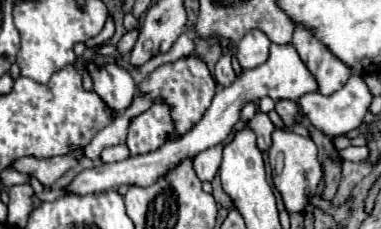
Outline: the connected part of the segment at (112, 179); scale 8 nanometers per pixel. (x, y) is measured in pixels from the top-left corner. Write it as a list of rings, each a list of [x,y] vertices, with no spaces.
[[[272,44],[270,58],[256,68],[242,70],[242,74],[236,76],[236,80],[230,86],[216,92],[216,96],[214,96],[210,108],[206,110],[206,114],[202,116],[202,120],[198,124],[194,124],[190,130],[186,130],[186,134],[178,134],[176,138],[168,140],[164,146],[160,146],[158,150],[154,150],[150,154],[132,156],[122,162],[100,164],[96,168],[82,170],[66,190],[70,190],[72,194],[94,194],[94,192],[102,192],[102,190],[118,190],[122,184],[152,186],[154,182],[158,182],[158,178],[166,178],[166,174],[170,174],[170,170],[174,170],[174,166],[178,166],[178,162],[182,162],[186,158],[194,158],[196,154],[224,142],[228,138],[228,134],[232,132],[234,124],[240,120],[240,110],[246,102],[260,100],[264,96],[270,96],[272,100],[282,100],[282,98],[298,100],[302,94],[316,92],[316,90],[318,90],[318,84],[316,84],[314,76],[310,74],[310,70],[300,60],[296,48],[292,44],[286,44],[286,46]]]

